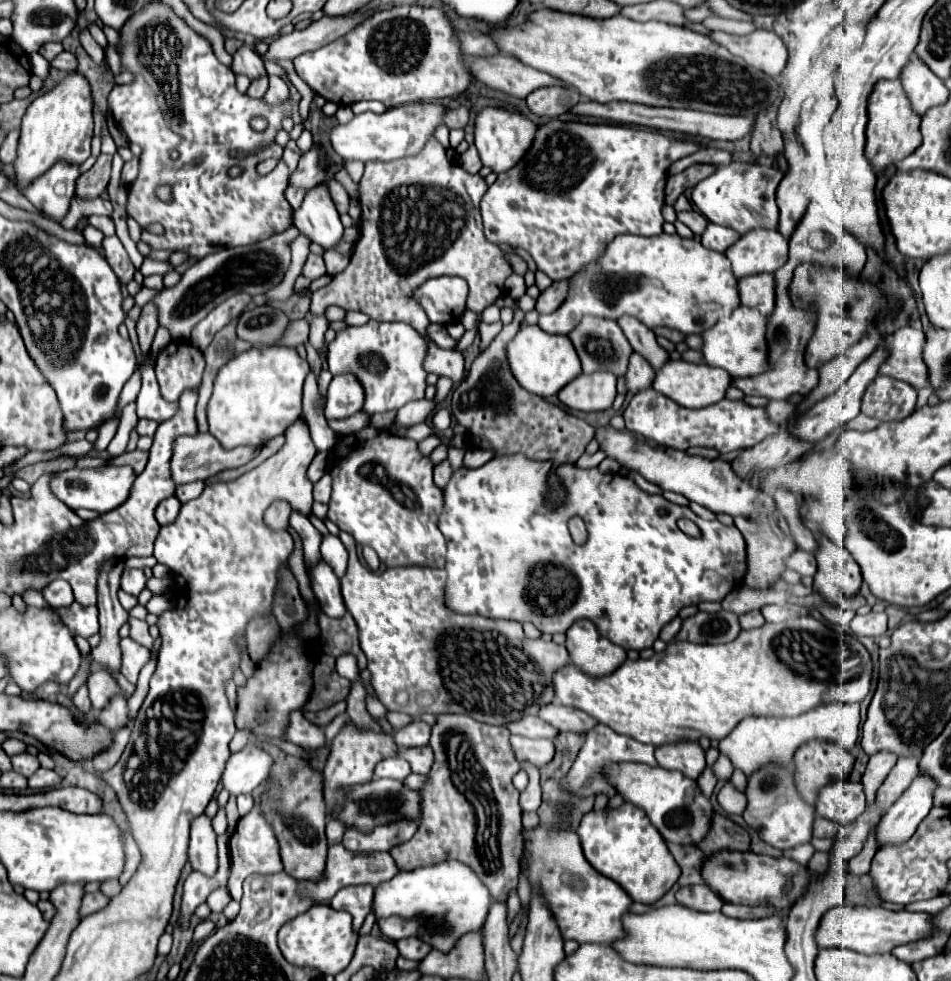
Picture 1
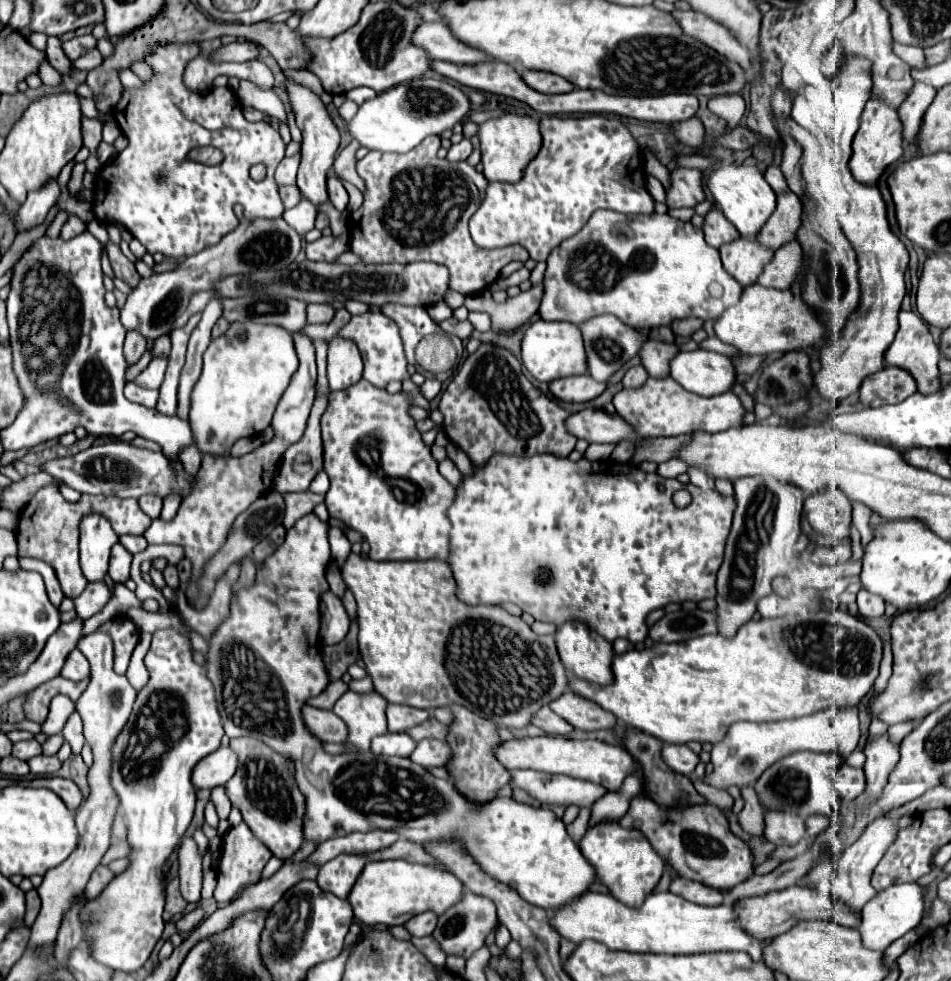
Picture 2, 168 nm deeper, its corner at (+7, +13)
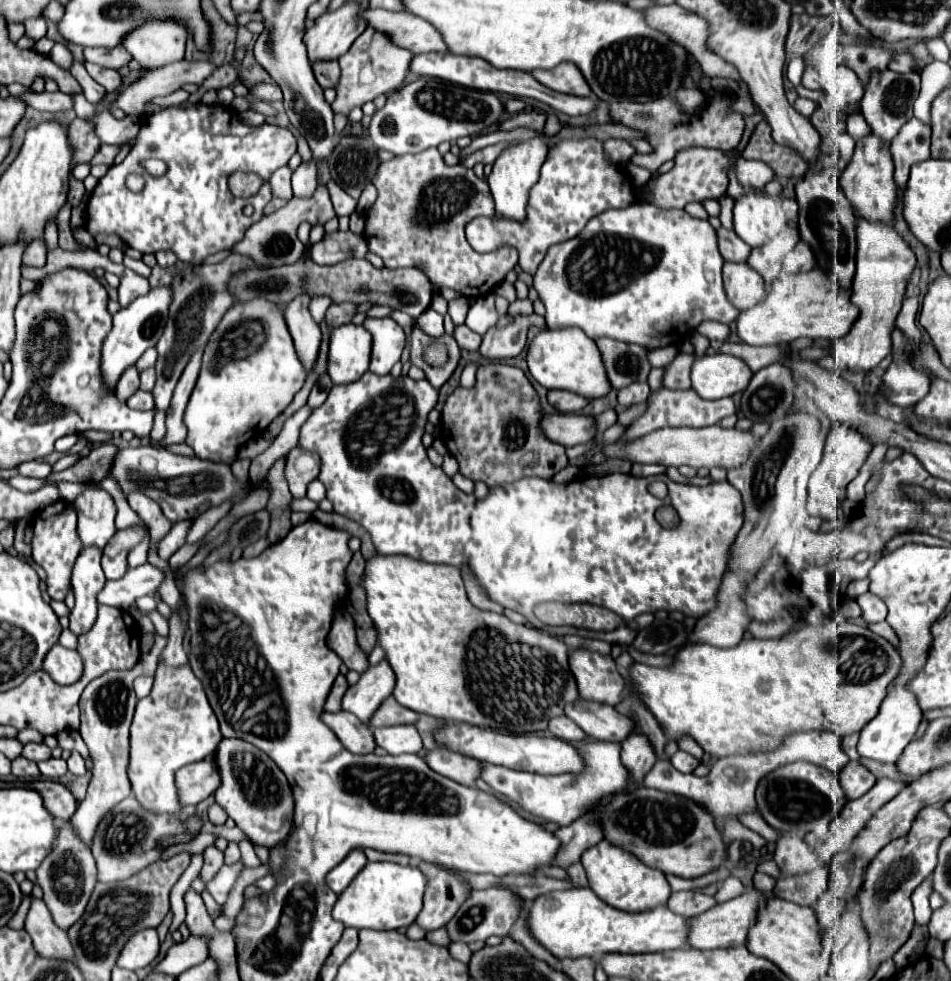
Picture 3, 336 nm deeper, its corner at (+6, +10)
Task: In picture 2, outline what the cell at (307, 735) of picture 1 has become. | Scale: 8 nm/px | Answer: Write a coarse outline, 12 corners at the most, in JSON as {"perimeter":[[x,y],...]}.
{"perimeter":[[303,706],[307,730],[339,744],[347,726],[329,710]]}

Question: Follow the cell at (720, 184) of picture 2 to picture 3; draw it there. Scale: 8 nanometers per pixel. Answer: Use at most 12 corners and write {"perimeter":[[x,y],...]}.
{"perimeter":[[750,191],[734,205],[734,231],[762,247],[784,227],[780,203]]}

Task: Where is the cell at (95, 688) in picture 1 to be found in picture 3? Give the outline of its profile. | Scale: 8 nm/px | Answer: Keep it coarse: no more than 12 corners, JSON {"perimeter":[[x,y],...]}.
{"perimeter":[[56,643],[42,663],[60,685],[76,683],[84,665],[78,651]]}

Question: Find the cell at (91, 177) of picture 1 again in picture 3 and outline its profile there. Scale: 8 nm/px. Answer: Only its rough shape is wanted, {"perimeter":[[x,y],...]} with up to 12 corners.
{"perimeter":[[36,239],[24,251],[22,267],[44,267],[46,245]]}

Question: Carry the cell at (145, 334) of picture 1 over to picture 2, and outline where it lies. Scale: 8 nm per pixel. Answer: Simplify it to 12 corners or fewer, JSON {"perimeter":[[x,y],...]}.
{"perimeter":[[127,332],[125,360],[135,364],[145,352],[145,340],[139,332]]}

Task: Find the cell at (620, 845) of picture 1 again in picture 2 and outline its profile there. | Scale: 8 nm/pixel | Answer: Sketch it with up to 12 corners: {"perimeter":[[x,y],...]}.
{"perimeter":[[619,820],[587,828],[579,848],[597,880],[643,904],[665,862]]}

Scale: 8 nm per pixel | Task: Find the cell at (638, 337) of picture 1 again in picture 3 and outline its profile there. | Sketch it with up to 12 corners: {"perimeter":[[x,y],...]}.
{"perimeter":[[680,353],[664,373],[664,387],[690,389],[694,355]]}

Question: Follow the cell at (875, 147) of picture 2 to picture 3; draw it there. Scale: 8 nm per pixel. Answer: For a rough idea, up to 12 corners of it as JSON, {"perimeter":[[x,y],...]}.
{"perimeter":[[856,143],[838,187],[866,221],[894,223],[890,145]]}

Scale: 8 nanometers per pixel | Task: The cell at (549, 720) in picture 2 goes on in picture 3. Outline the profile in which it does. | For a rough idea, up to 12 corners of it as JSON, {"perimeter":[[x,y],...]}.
{"perimeter":[[568,717],[550,721],[550,733],[568,743],[588,735]]}

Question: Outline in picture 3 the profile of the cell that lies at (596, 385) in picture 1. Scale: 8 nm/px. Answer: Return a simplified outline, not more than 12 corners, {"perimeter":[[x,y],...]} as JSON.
{"perimeter":[[548,391],[560,413],[578,413],[588,399],[570,391]]}

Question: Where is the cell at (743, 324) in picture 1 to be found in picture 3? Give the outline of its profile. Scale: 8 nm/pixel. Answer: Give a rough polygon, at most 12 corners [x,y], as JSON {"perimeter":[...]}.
{"perimeter":[[782,273],[738,317],[748,345],[842,339],[858,317],[832,275]]}

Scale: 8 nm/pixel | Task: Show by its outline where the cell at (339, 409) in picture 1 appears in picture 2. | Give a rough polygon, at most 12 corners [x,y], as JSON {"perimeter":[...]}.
{"perimeter":[[351,340],[329,342],[329,390],[361,380],[363,360]]}

